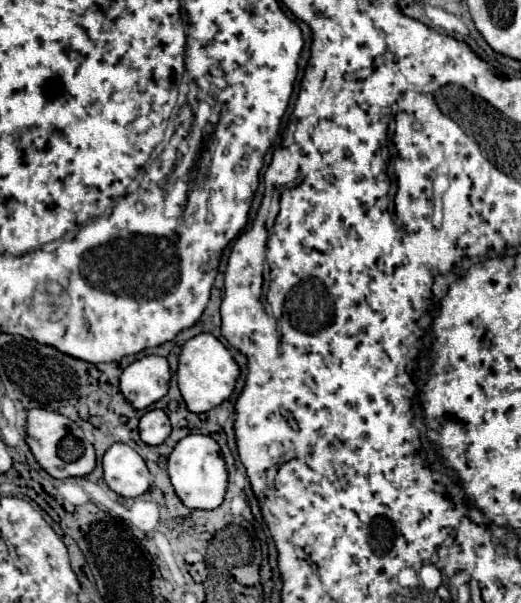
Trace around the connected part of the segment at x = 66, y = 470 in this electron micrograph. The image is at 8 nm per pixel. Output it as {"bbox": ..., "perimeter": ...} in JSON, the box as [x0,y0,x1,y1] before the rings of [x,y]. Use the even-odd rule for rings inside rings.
{"bbox":[26,409,96,479],"perimeter":[[[30,409],[26,421],[26,443],[40,463],[40,467],[54,479],[66,477],[84,477],[96,467],[96,453],[92,443],[84,437],[82,429],[68,417],[48,411],[48,409]]]}

